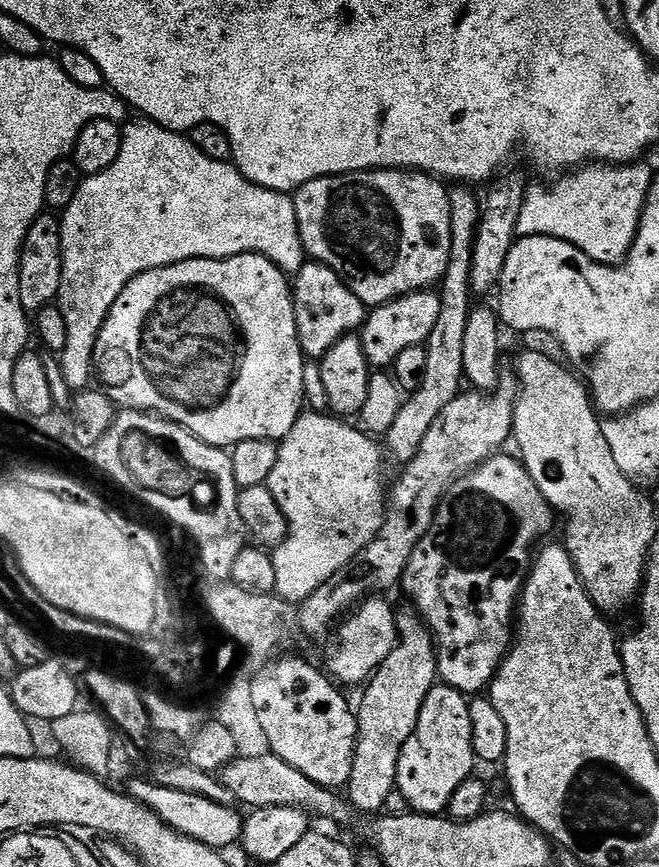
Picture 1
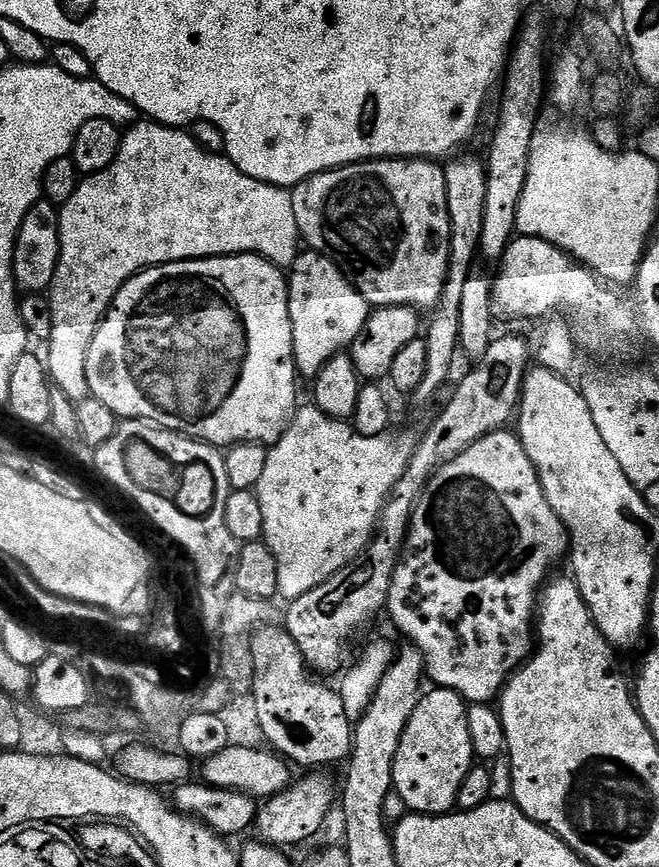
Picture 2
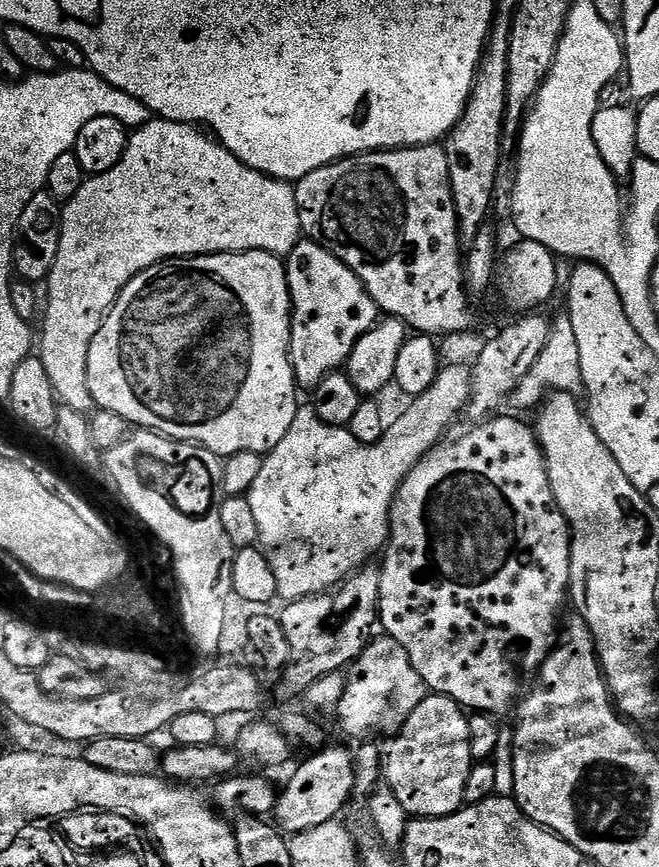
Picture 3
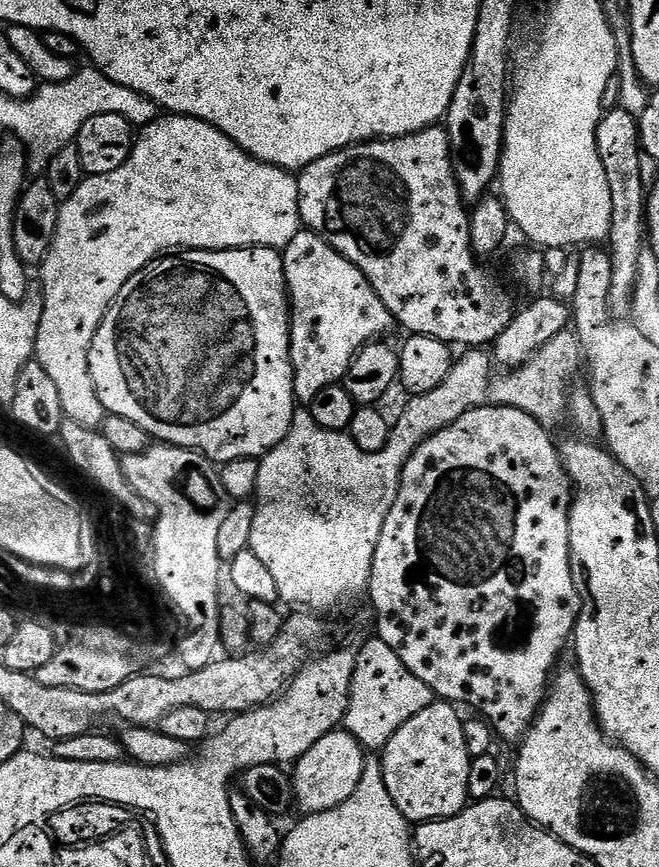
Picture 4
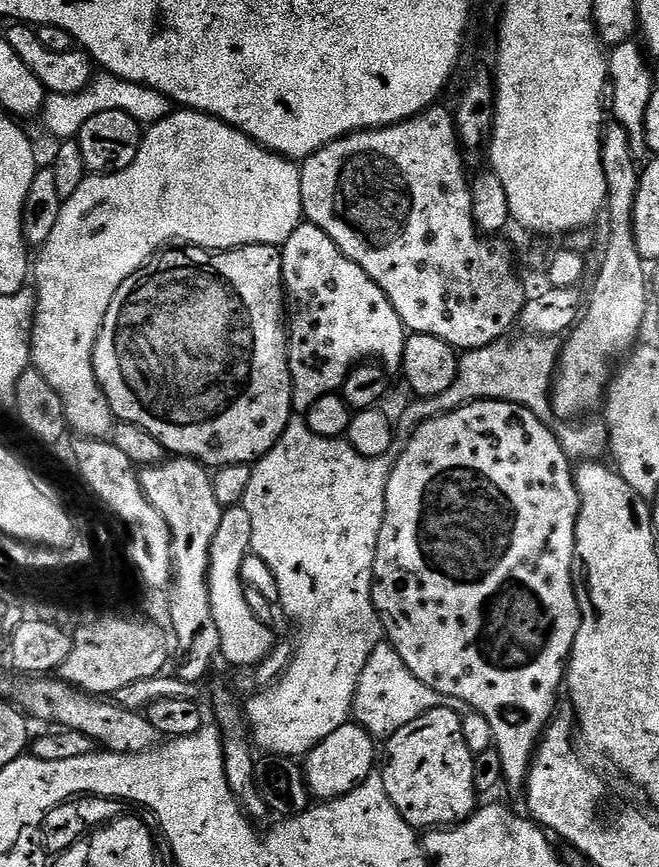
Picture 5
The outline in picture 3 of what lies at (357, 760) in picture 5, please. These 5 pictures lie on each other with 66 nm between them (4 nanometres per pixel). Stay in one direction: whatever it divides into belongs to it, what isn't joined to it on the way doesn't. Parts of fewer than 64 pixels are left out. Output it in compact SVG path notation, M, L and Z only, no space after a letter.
M325 746L313 751L309 760L304 760L296 768L296 773L288 780L288 785L282 788L276 802L274 813L274 823L281 832L285 834L297 834L306 830L314 830L314 826L322 826L326 822L337 819L340 811L348 804L348 799L353 799L356 787L354 778L356 777L356 762L351 751L344 748L331 748Z

